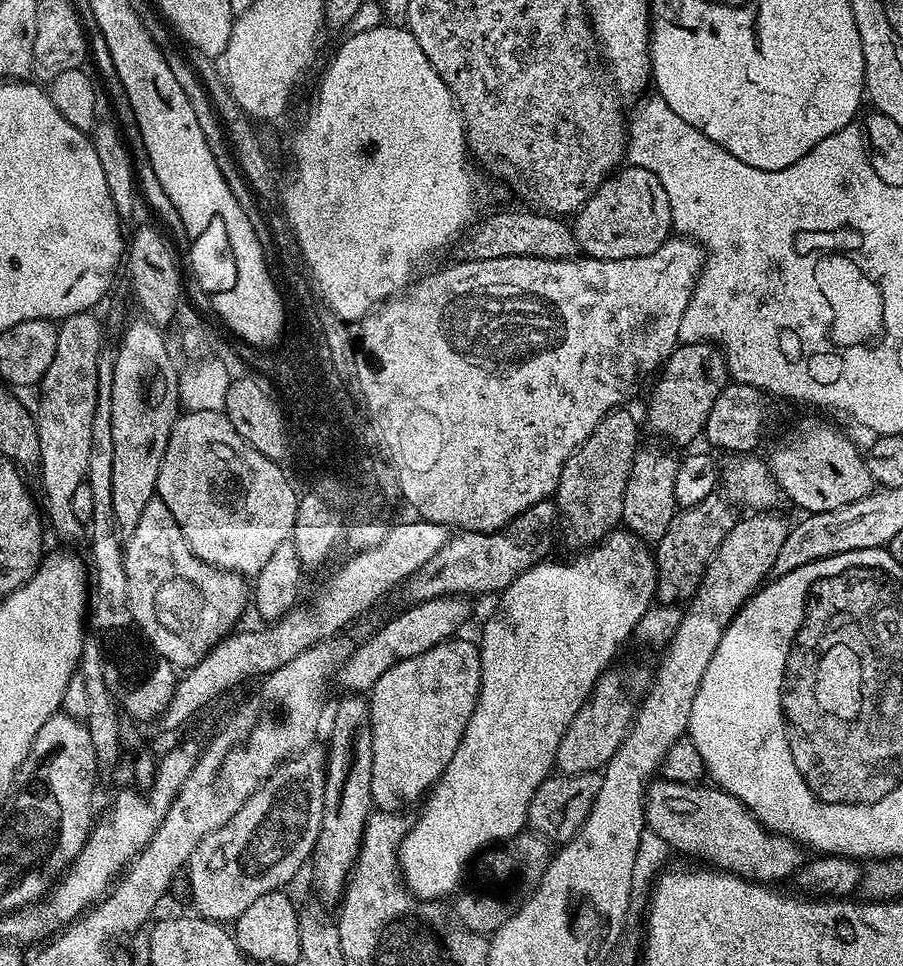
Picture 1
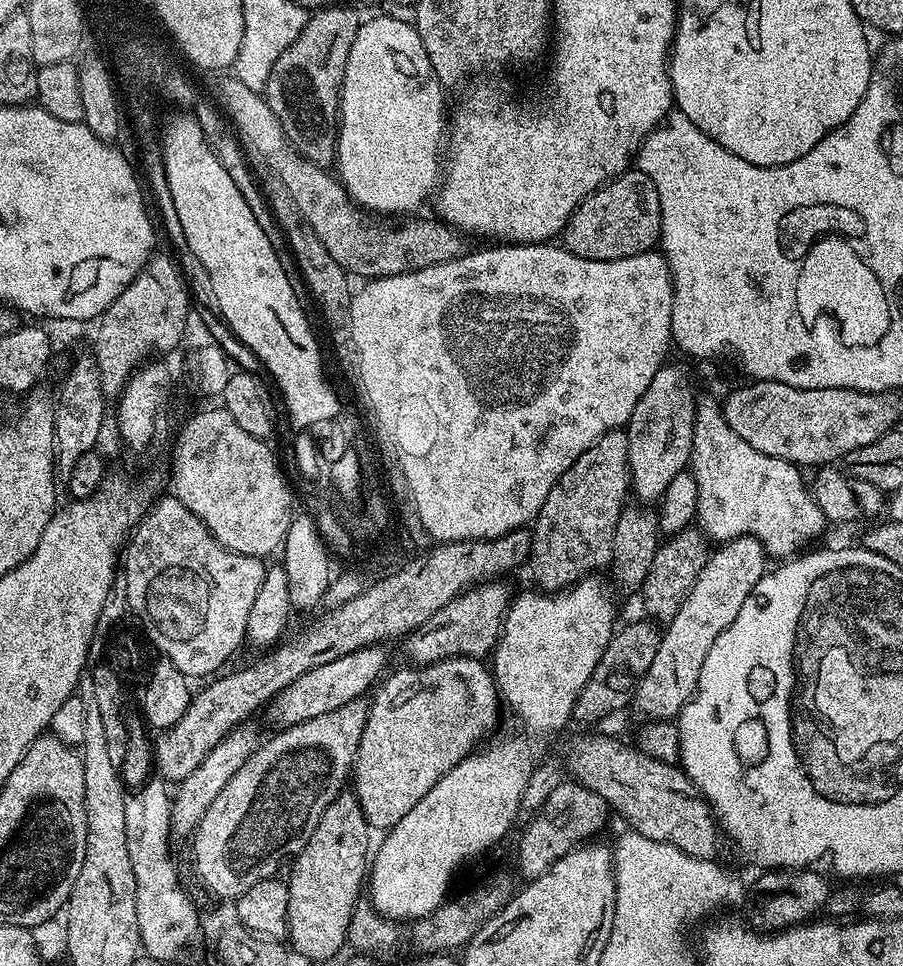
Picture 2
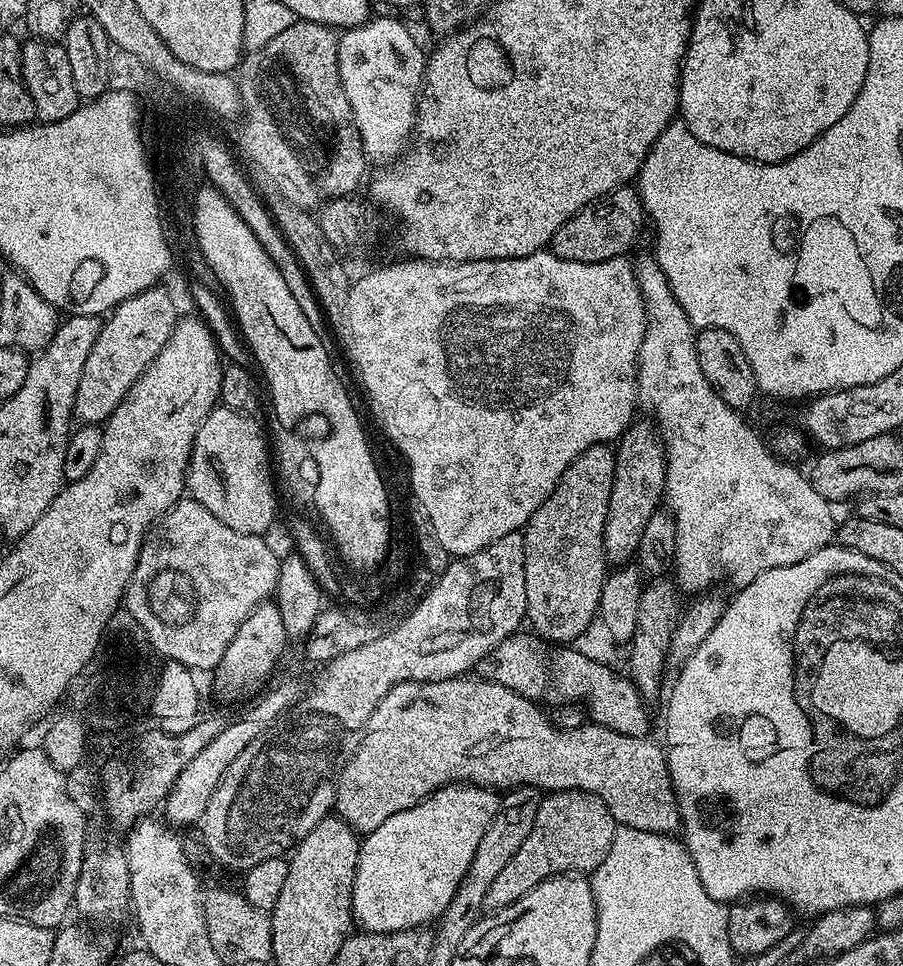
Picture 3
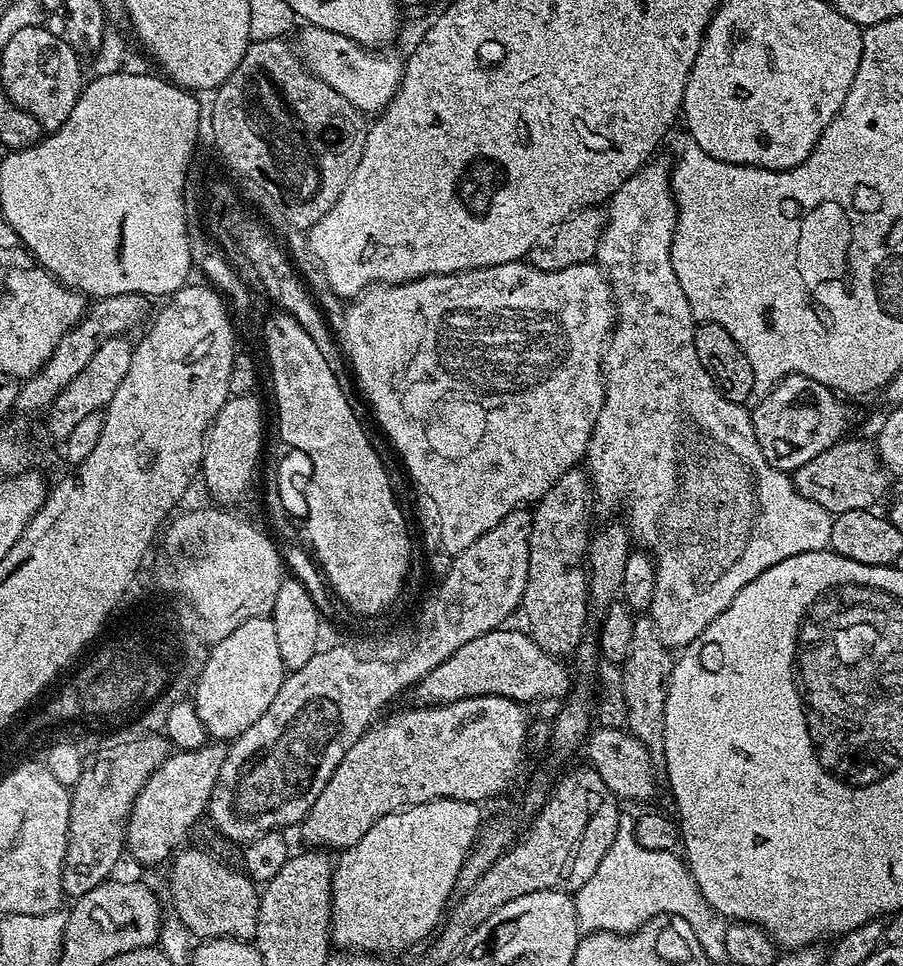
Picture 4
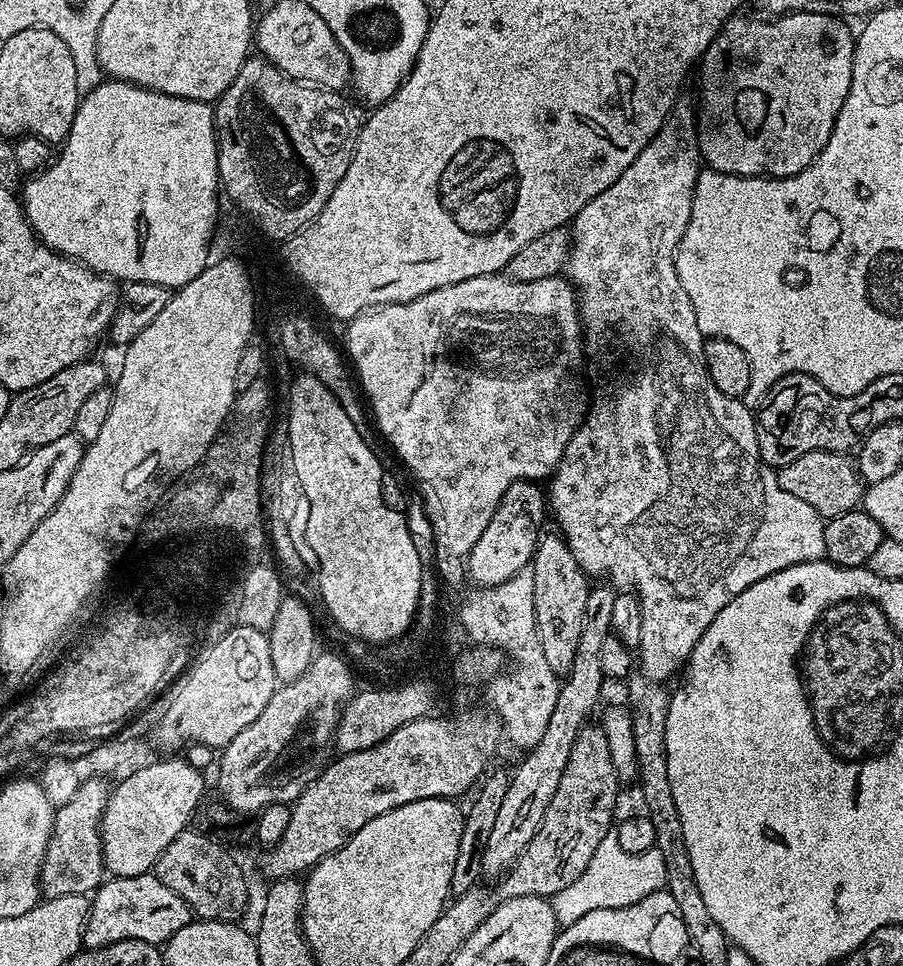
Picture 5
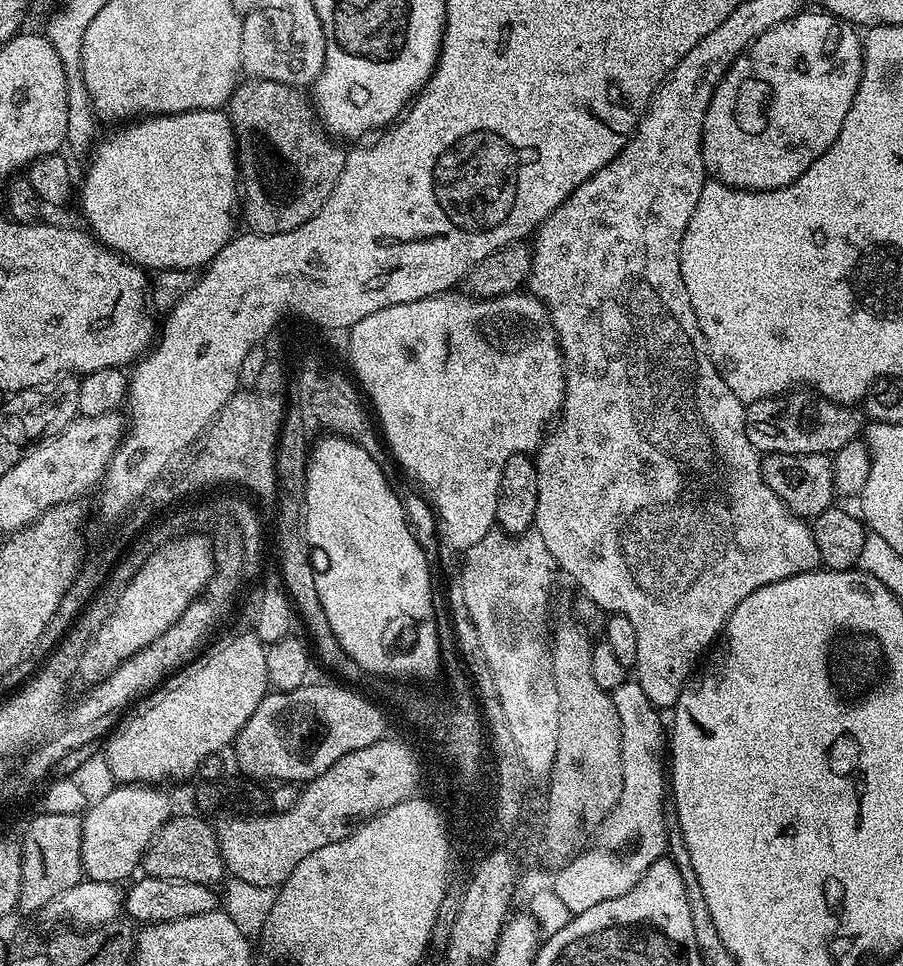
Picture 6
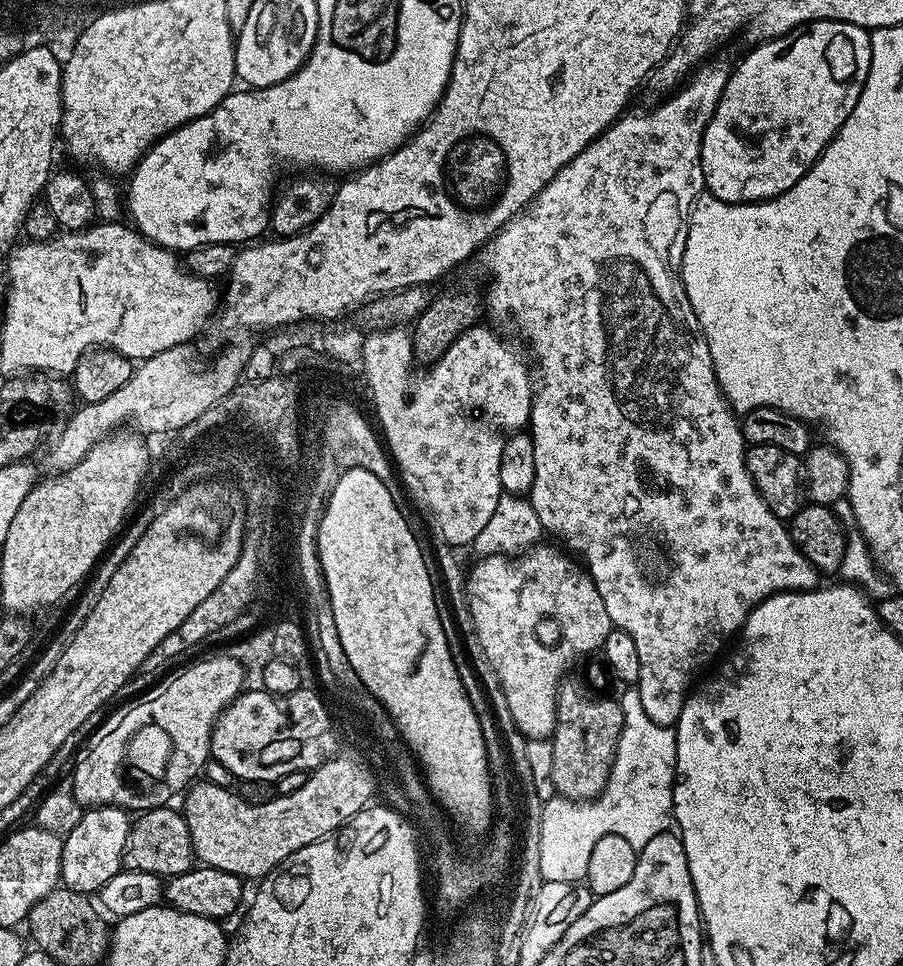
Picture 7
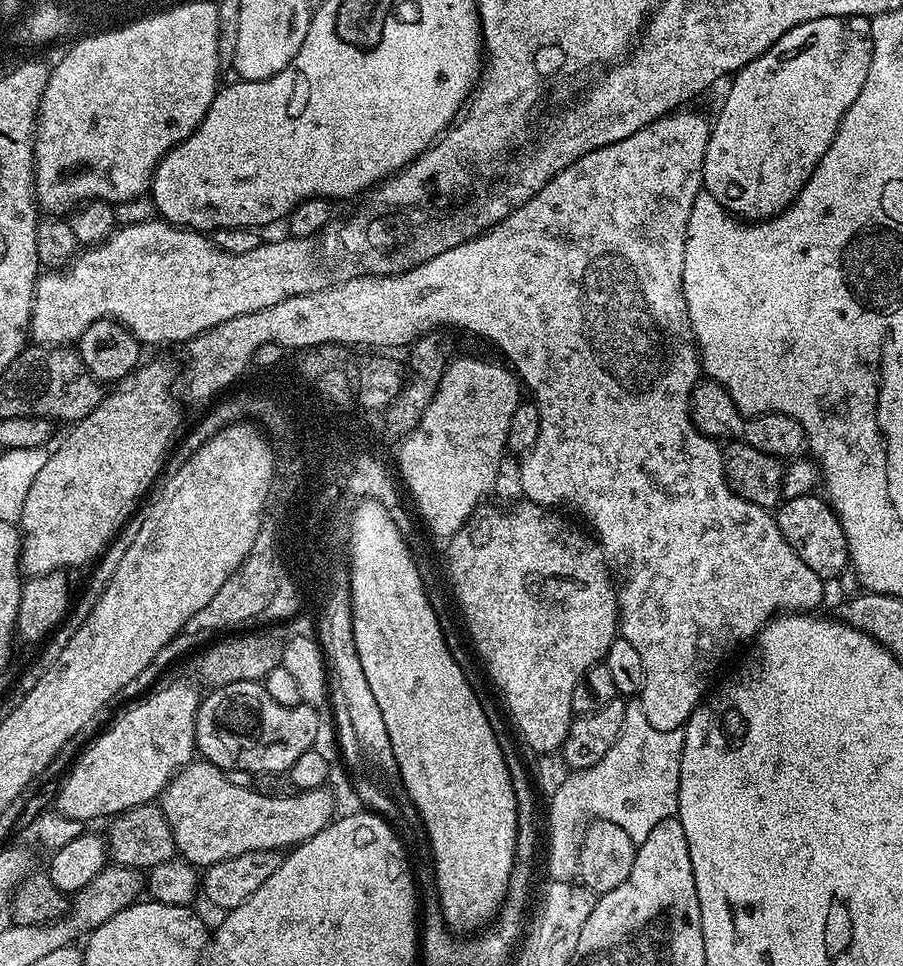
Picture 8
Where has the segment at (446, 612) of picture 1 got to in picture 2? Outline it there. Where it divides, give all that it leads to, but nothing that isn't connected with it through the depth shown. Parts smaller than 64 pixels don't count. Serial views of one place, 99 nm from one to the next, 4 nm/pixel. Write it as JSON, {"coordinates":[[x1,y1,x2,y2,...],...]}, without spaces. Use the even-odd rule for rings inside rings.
{"coordinates":[[372,644,368,648,354,650,354,654,346,654,346,658,334,658,334,662,326,662,326,666,314,666,314,670,306,670,302,678,294,678,286,690,268,701,266,712,272,715,276,726,288,728,291,724,318,718,318,714,328,714,338,706,346,706,346,702,361,699,365,694,371,693,377,681,385,675,384,663,388,660,386,649,387,647]]}

